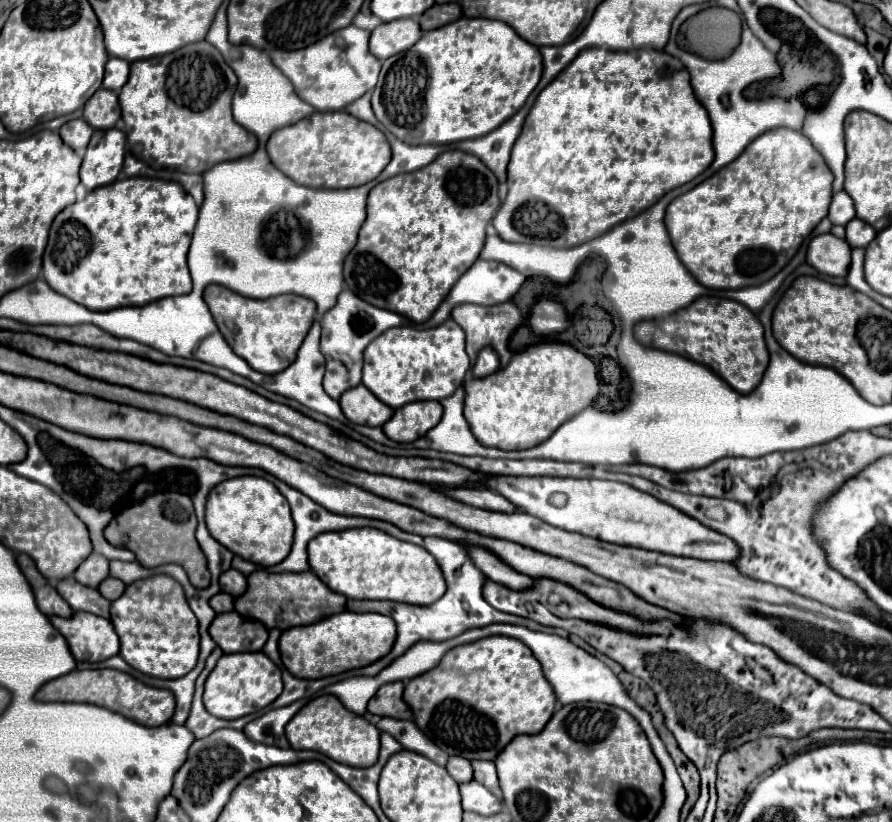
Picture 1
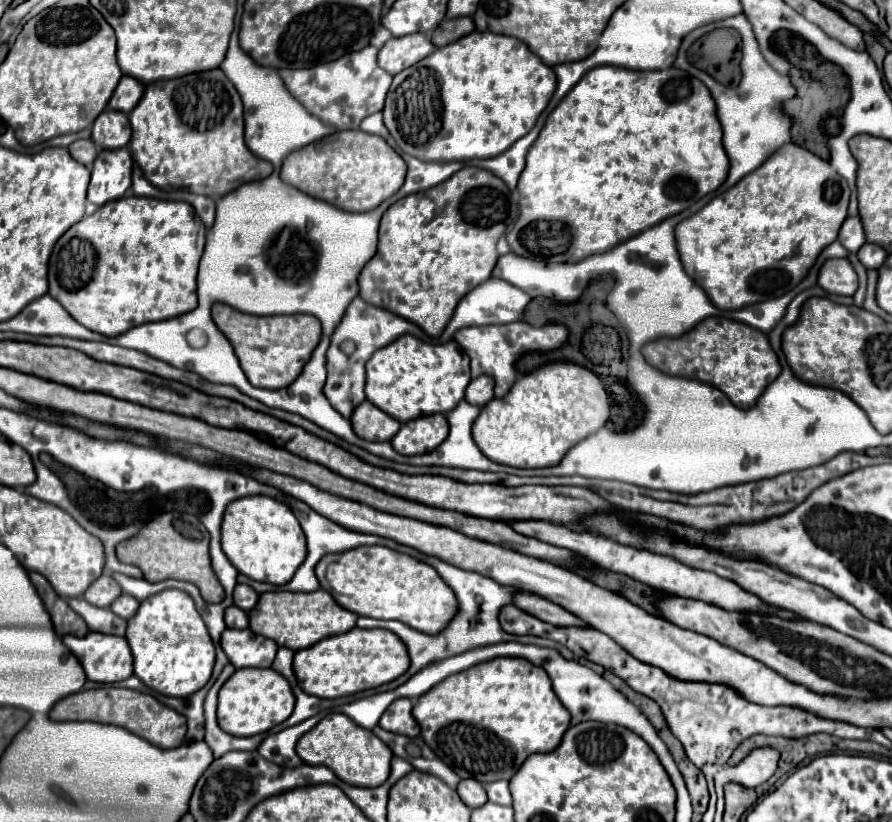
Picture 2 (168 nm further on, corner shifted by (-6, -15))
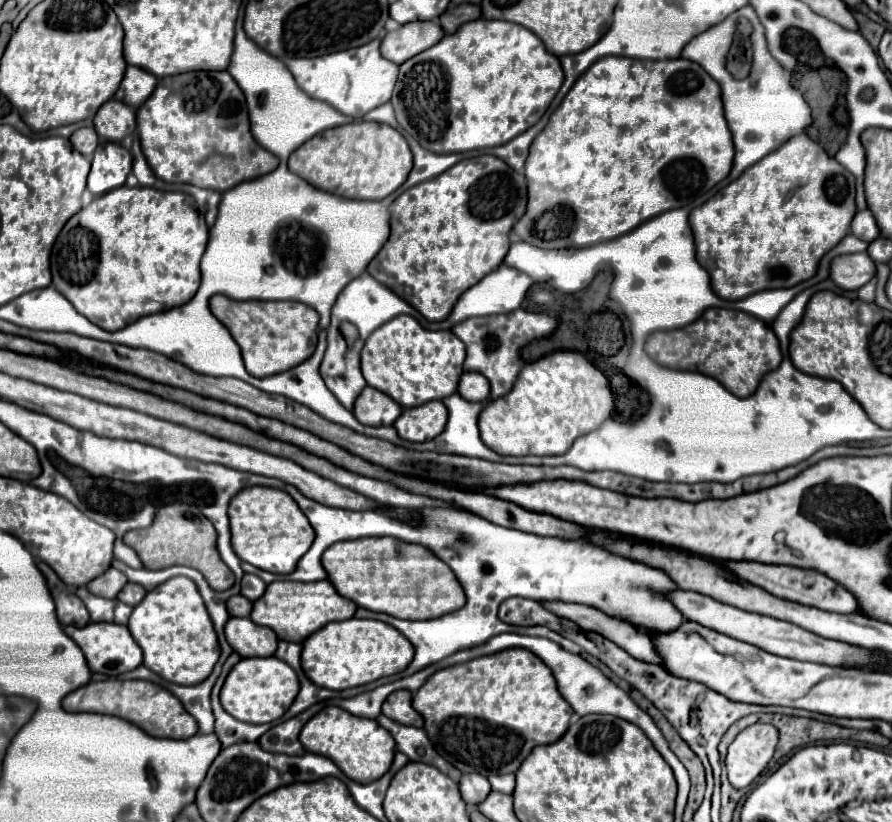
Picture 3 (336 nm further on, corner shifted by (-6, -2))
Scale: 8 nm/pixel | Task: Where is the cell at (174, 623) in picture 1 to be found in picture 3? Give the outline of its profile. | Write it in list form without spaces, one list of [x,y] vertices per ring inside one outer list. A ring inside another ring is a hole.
[[[186,576],[170,578],[150,590],[144,600],[134,606],[128,630],[144,652],[144,666],[174,684],[190,686],[206,680],[220,656],[218,638],[210,616],[206,614],[202,596]]]

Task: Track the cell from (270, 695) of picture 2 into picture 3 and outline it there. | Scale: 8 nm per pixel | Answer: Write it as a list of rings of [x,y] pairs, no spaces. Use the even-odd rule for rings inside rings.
[[[242,658],[226,676],[226,682],[220,692],[220,702],[222,708],[240,722],[266,724],[278,720],[290,708],[298,690],[300,684],[296,672],[280,658]]]

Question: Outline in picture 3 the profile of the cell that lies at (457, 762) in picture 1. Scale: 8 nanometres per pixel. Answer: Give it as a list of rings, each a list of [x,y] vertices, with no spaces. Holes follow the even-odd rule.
[[[462,774],[460,794],[466,804],[476,806],[478,802],[486,800],[486,796],[490,794],[490,782],[482,774]]]

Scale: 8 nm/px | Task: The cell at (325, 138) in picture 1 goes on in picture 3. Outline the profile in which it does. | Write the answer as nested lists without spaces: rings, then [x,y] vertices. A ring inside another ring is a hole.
[[[350,122],[324,130],[304,142],[288,158],[288,168],[312,186],[354,200],[382,200],[398,190],[412,170],[412,152],[406,138],[378,122]]]

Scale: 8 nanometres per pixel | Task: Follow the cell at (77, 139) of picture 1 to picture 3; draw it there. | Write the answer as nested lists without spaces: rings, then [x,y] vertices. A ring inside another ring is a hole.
[[[78,128],[78,130],[70,136],[70,142],[72,142],[72,146],[74,146],[80,154],[84,154],[84,156],[90,158],[90,156],[94,154],[96,146],[98,146],[98,134],[96,134],[94,128]]]

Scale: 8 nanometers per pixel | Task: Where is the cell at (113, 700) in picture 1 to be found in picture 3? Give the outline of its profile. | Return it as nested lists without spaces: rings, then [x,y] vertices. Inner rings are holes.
[[[148,680],[88,682],[86,686],[80,686],[78,690],[66,694],[62,700],[62,708],[68,712],[102,712],[102,714],[120,716],[156,738],[190,738],[190,734],[198,732],[198,724],[184,710],[182,702],[168,690]]]

